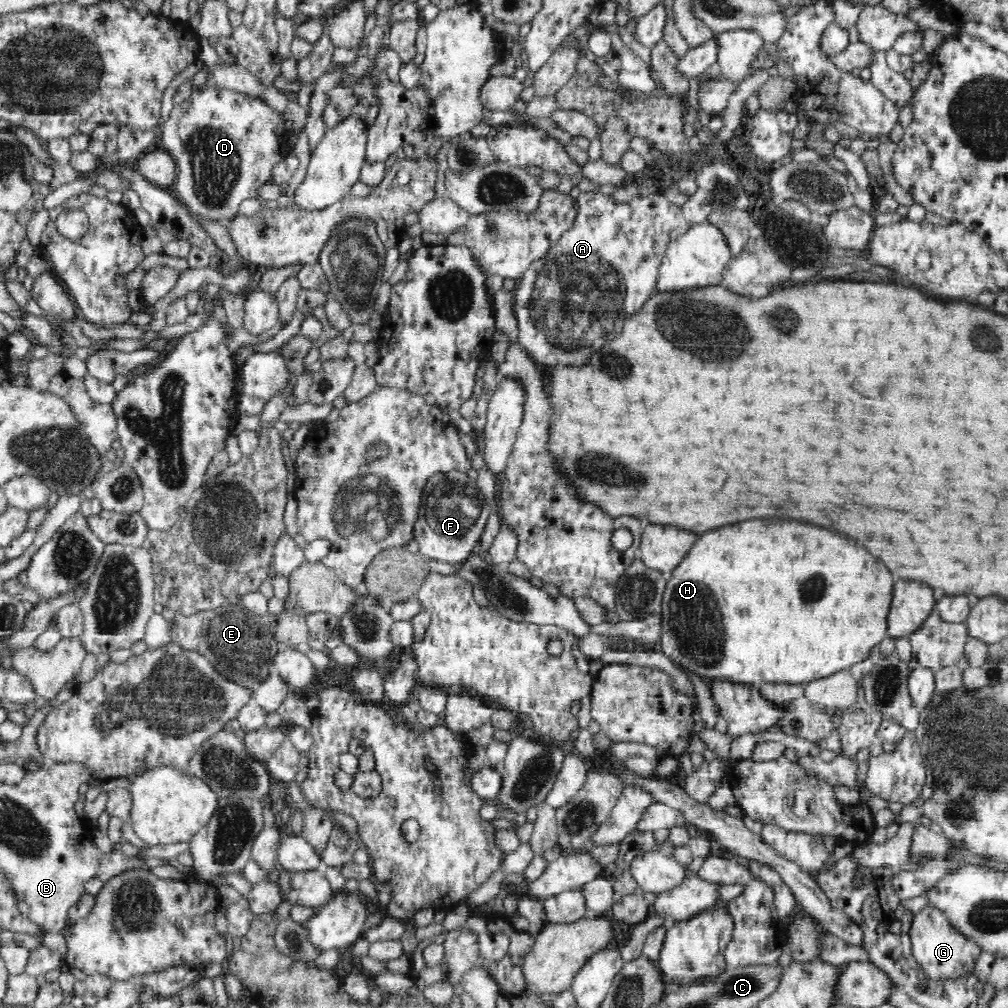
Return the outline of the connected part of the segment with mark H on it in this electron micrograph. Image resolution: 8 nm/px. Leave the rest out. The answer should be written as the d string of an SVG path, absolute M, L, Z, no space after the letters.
M746 520L742 524L732 524L732 526L702 534L696 540L694 548L688 552L688 556L682 560L681 564L678 564L671 573L671 577L667 579L660 608L662 653L701 678L709 677L736 684L763 682L804 685L840 670L849 669L853 664L866 660L872 648L879 645L887 633L893 639L910 637L922 627L925 618L933 611L934 604L932 590L926 584L908 582L908 580L900 580L894 584L888 568L880 560L870 556L868 550L858 546L854 540L846 540L844 536L836 532L830 532L812 524L800 524L794 520L792 522L790 520Z

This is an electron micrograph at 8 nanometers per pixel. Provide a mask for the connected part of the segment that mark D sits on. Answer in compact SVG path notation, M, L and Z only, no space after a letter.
M203 85L185 102L175 105L161 127L161 144L174 157L177 177L174 183L176 196L194 217L216 220L227 224L239 214L239 206L246 198L256 197L258 188L272 181L272 168L287 157L287 138L283 115L266 104L263 98Z

